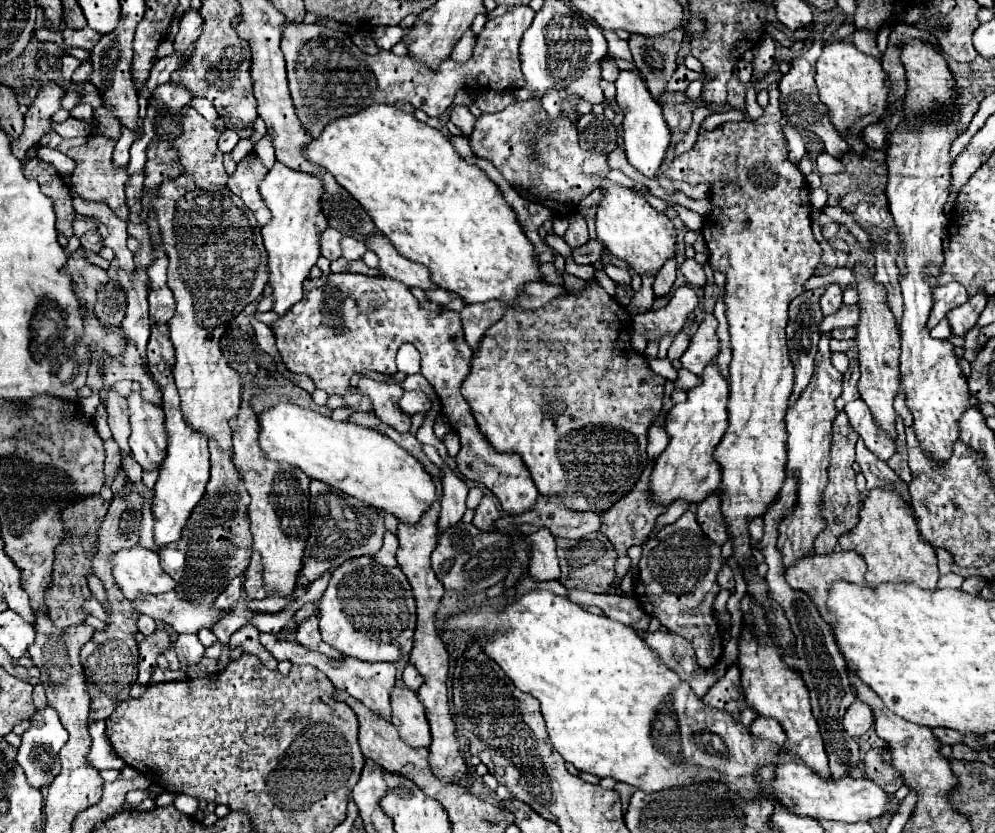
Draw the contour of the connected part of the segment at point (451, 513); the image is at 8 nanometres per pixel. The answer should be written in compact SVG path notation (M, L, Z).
M422 446L426 456L440 468L442 472L442 486L444 486L444 494L442 494L442 512L440 512L440 520L438 520L438 528L440 532L446 530L448 526L456 524L462 520L462 514L466 512L466 494L468 494L468 486L450 470L450 466L440 458L438 450L434 446Z

